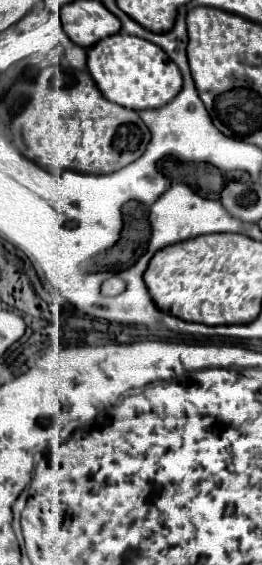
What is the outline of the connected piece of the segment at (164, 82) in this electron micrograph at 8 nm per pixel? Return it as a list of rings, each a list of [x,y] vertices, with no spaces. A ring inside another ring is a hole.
[[[124,32],[106,36],[88,50],[88,72],[110,102],[132,110],[160,108],[182,88],[182,74],[178,66],[160,46]]]

